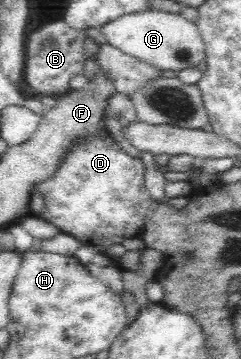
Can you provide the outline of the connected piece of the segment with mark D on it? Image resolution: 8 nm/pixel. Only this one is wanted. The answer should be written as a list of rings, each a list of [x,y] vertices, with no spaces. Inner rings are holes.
[[[106,128],[73,143],[64,154],[64,159],[60,160],[53,176],[37,184],[35,191],[45,201],[39,215],[41,218],[57,226],[60,231],[73,235],[84,245],[97,246],[101,250],[107,250],[113,244],[121,244],[127,238],[135,238],[145,224],[146,212],[153,201],[145,187],[143,161],[139,157],[131,157],[121,149]]]

